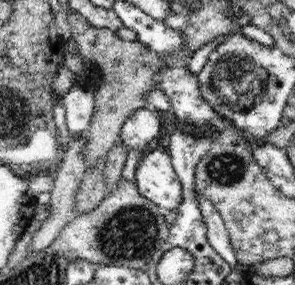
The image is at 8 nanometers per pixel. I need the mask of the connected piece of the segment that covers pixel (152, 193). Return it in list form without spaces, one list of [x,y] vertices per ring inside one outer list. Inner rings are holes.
[[[163,144],[151,148],[138,160],[134,183],[141,197],[163,211],[177,210],[183,202],[182,184]]]

